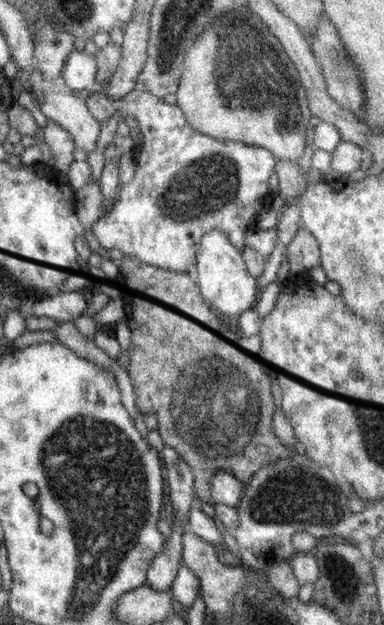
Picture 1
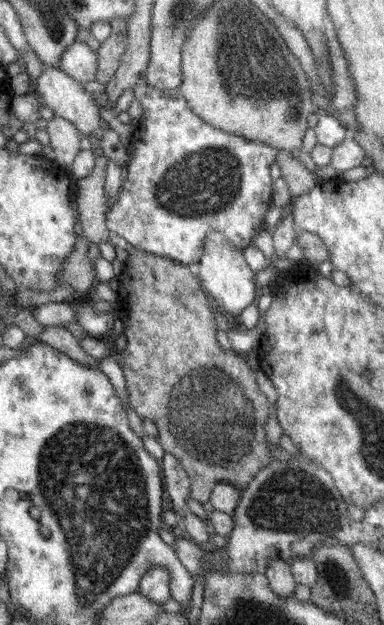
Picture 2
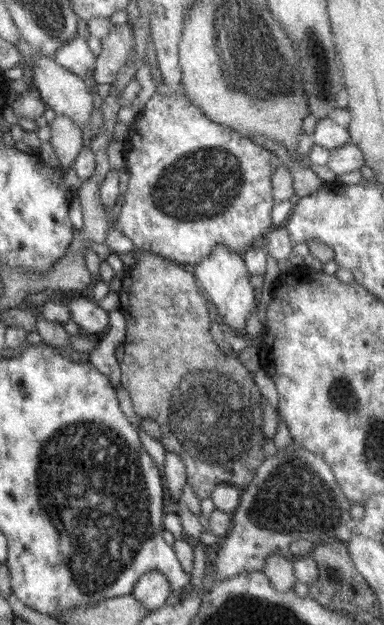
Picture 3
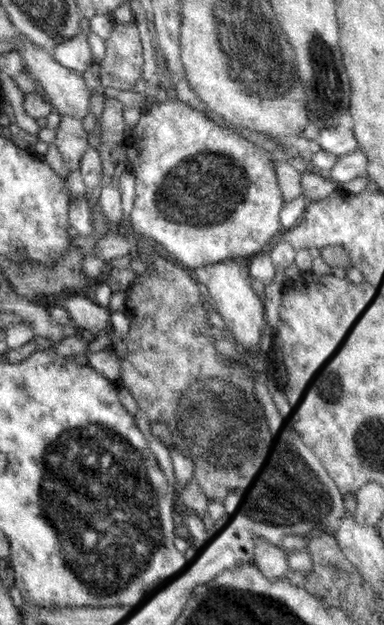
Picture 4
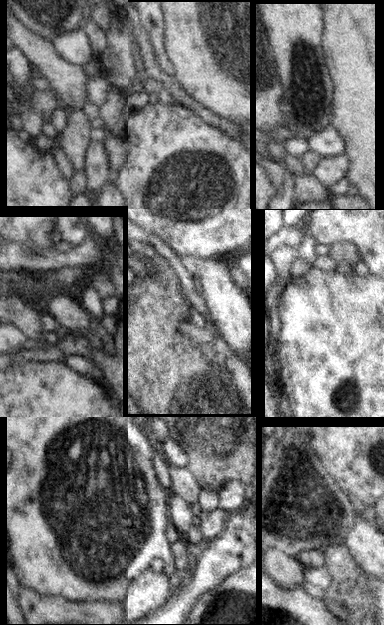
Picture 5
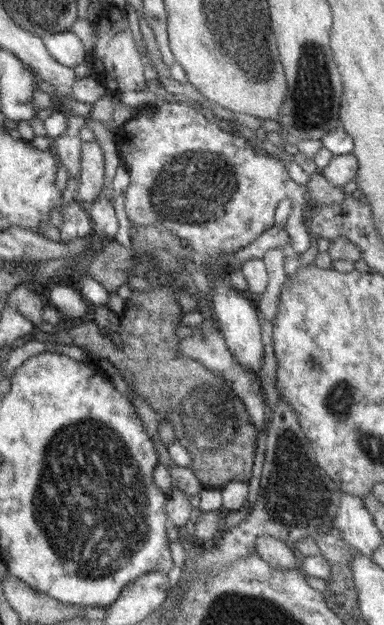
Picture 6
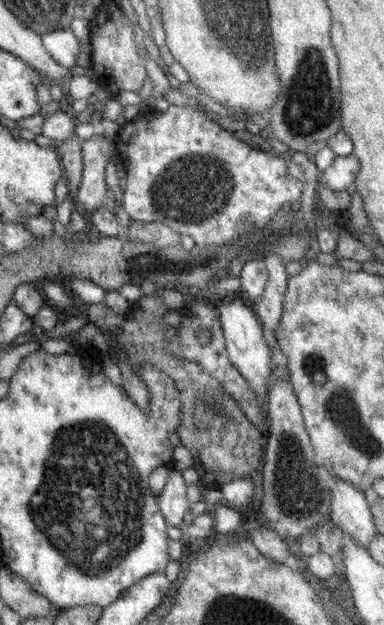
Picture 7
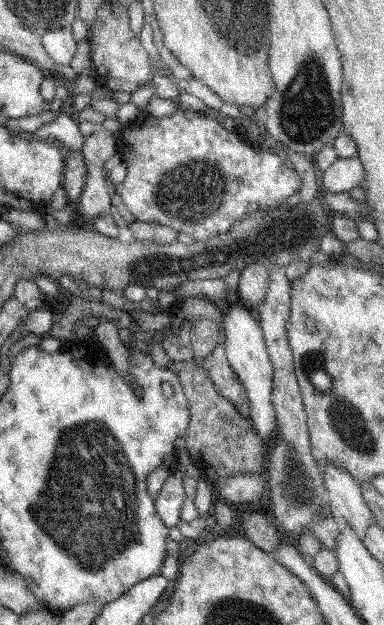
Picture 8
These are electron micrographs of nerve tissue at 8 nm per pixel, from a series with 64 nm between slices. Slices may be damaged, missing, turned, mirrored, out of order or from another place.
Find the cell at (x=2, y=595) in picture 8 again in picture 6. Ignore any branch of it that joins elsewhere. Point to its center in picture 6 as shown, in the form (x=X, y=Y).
(x=35, y=608)

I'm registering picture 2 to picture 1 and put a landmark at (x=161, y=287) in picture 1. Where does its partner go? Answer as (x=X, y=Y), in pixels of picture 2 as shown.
(x=165, y=275)

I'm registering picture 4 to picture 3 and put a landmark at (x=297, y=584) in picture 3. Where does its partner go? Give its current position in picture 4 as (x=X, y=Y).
(x=289, y=579)

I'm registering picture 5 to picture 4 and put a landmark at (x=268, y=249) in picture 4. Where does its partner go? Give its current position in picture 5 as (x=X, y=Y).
(x=270, y=246)

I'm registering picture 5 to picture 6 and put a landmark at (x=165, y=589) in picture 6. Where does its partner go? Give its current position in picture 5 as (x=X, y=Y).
(x=165, y=588)

